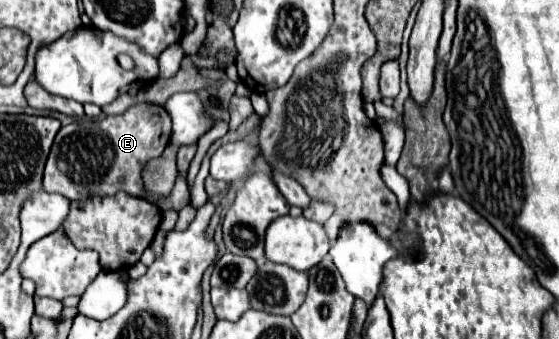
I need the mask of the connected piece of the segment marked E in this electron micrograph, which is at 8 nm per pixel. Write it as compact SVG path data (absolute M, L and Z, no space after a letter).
M135 104L125 114L119 114L119 116L107 116L103 120L79 120L69 126L63 126L57 132L57 138L53 142L53 148L45 166L43 190L63 194L69 200L83 200L83 198L89 198L89 194L111 196L111 194L117 194L119 190L125 190L131 196L143 196L145 200L161 202L167 196L157 196L145 188L143 168L153 158L159 158L163 154L165 146L169 144L169 136L171 136L171 118L165 112L165 108L155 104Z

